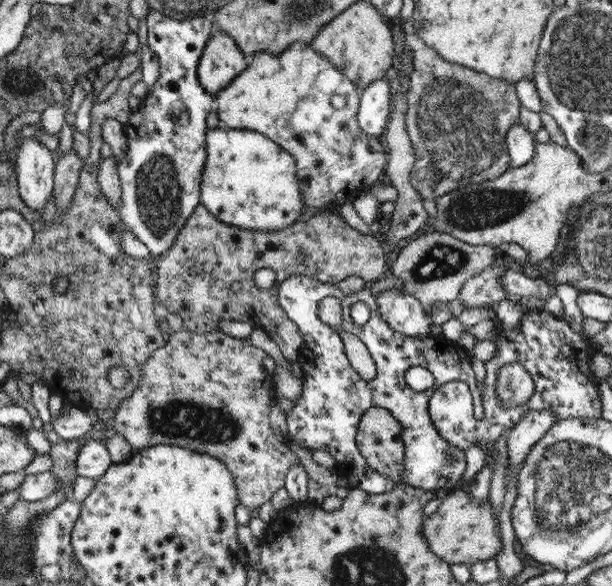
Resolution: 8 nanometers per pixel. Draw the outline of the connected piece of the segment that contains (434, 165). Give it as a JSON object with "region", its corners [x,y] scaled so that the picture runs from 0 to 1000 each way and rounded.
{"region":[[[670,32],[652,39],[660,51],[660,72],[673,85],[676,109],[668,137],[667,189],[662,201],[665,229],[678,259],[678,278],[670,299],[675,321],[685,328],[690,341],[714,343],[717,334],[747,321],[815,304],[830,288],[835,275],[825,246],[827,229],[838,212],[850,208],[853,181],[842,143],[832,143],[822,133],[809,135],[796,126],[778,126],[753,109],[729,104],[685,65]]]}

